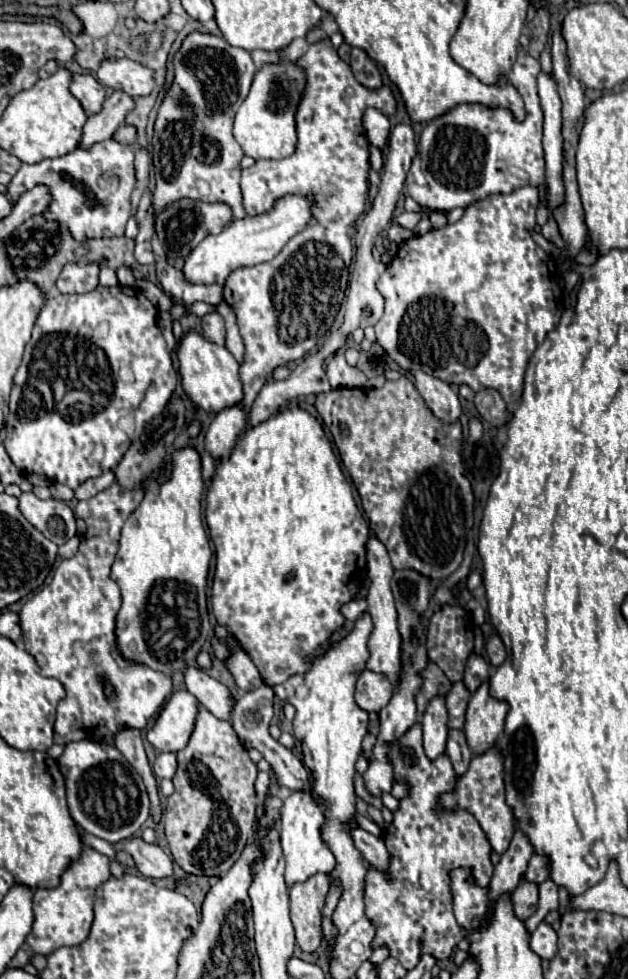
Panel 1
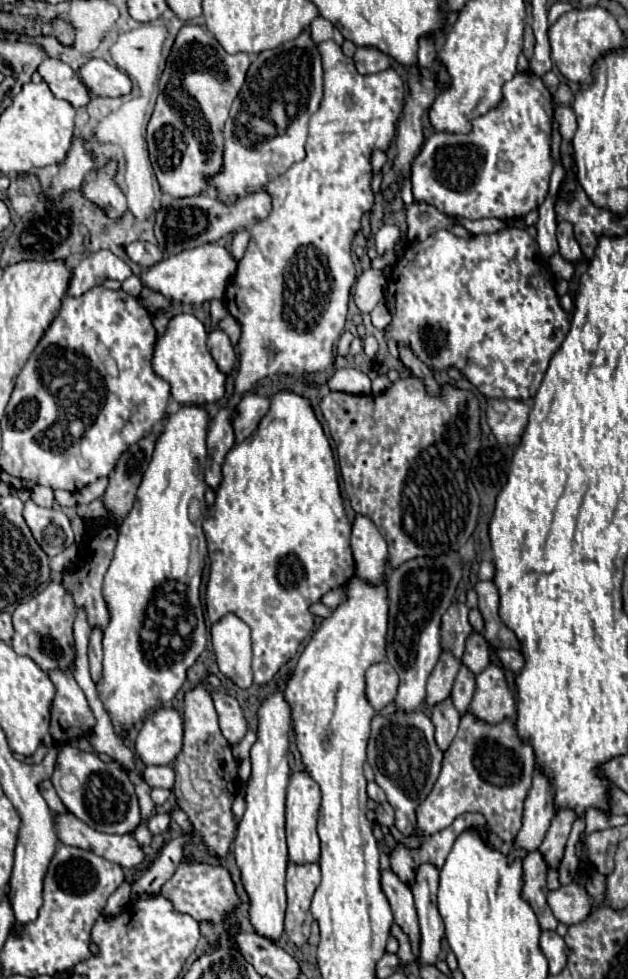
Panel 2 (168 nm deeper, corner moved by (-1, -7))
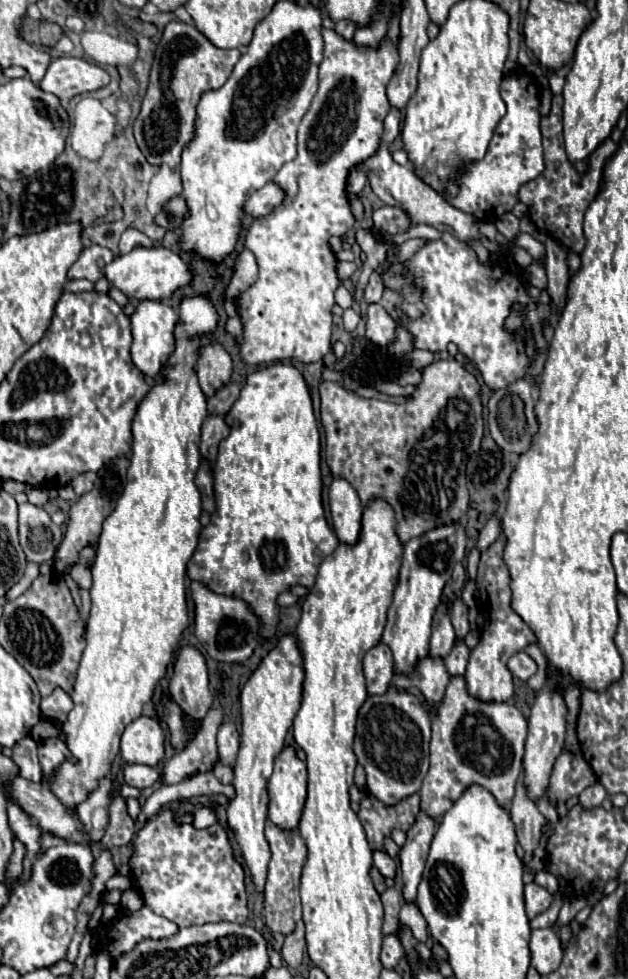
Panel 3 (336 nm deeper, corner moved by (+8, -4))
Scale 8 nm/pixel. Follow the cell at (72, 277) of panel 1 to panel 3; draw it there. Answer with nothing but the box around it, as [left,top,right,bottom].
[68,245,112,281]

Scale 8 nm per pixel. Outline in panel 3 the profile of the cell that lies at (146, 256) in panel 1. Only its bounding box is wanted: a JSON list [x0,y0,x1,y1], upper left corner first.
[120,229,152,255]

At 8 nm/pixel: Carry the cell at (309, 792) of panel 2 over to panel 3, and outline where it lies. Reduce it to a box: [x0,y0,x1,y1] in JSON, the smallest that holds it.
[268,747,306,831]

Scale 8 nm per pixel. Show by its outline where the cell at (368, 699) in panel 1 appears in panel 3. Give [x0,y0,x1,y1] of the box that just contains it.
[364,643,394,695]

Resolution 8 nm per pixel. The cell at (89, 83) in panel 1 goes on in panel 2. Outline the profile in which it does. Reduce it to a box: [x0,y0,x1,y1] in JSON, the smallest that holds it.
[39,58,91,108]

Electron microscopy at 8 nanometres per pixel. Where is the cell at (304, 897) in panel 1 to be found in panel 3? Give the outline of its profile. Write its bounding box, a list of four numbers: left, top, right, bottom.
[264,821,308,935]

